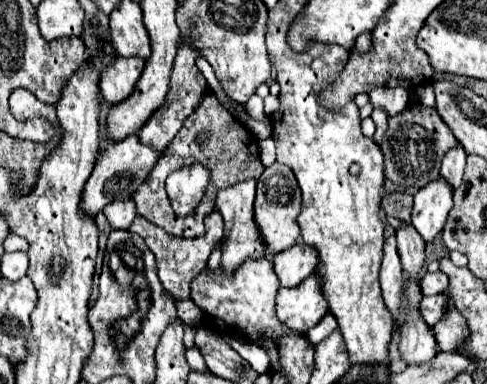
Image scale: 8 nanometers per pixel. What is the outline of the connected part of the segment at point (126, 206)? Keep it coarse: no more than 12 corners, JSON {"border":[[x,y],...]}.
{"border":[[114,201],[104,207],[112,229],[126,229],[136,217],[128,201]]}

